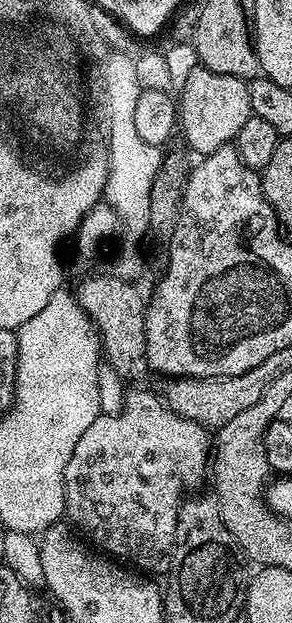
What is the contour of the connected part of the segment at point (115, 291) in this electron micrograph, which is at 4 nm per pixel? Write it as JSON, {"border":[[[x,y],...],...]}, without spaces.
{"border":[[[123,277],[116,278],[88,278],[80,287],[74,290],[76,300],[80,307],[89,316],[94,316],[96,333],[100,336],[103,357],[124,378],[136,378],[145,373],[144,361],[144,311],[145,299],[140,299],[138,291],[132,287],[131,281]]]}

